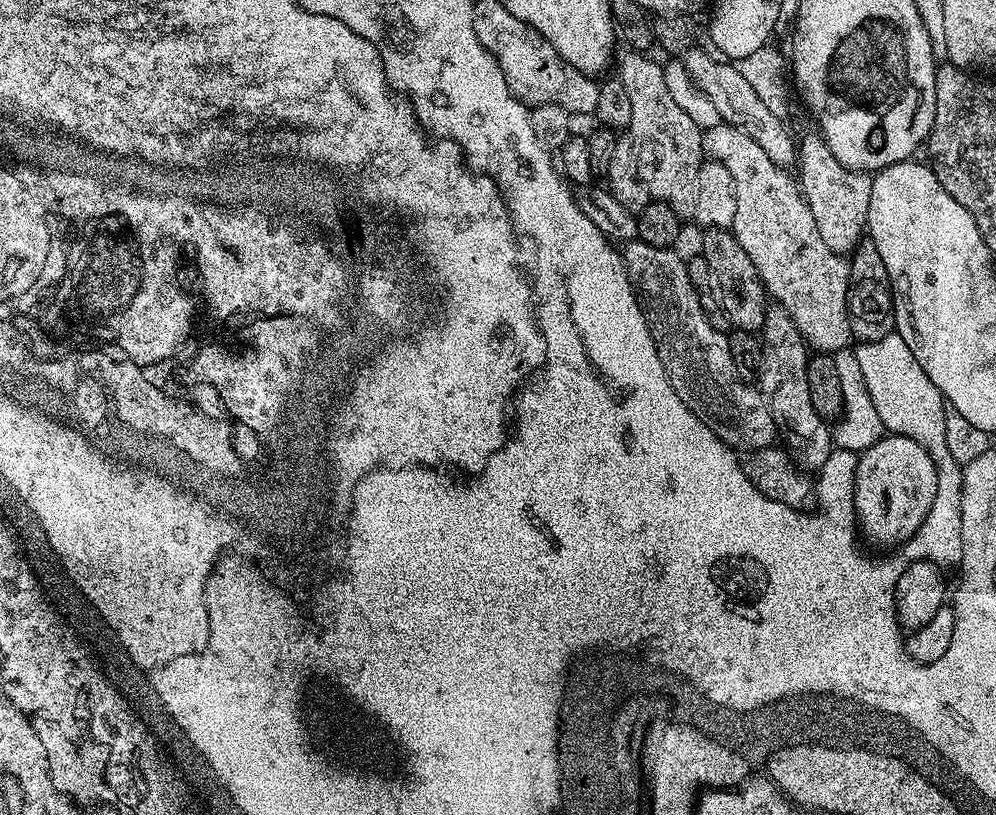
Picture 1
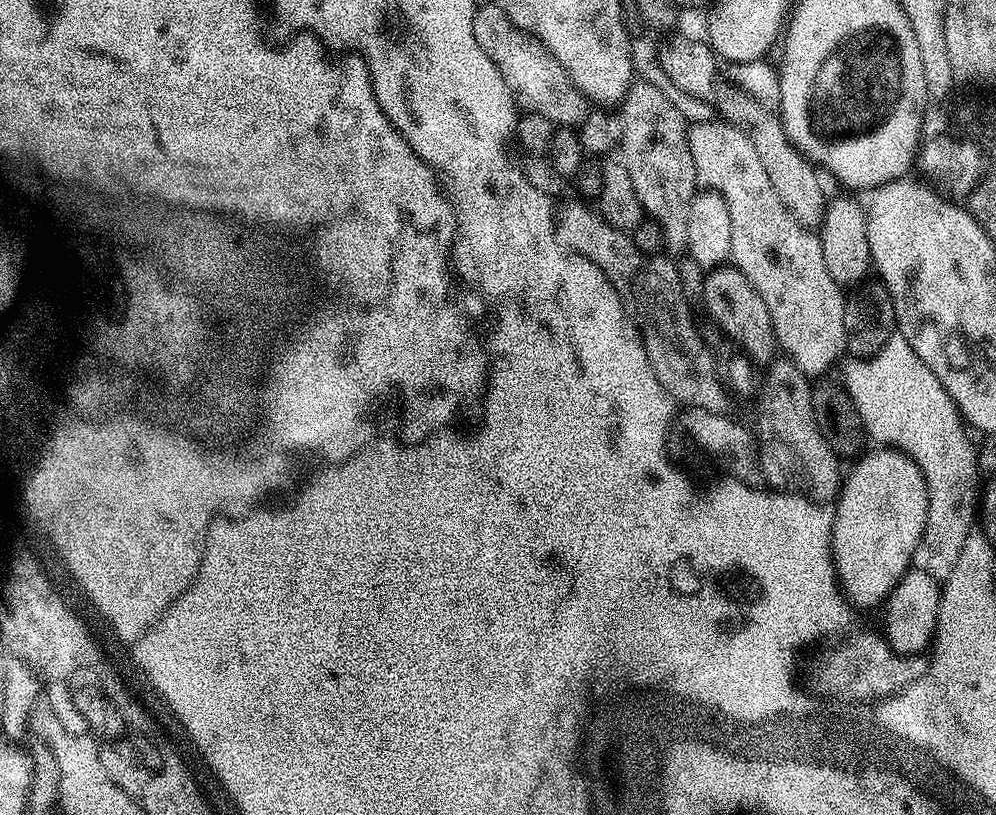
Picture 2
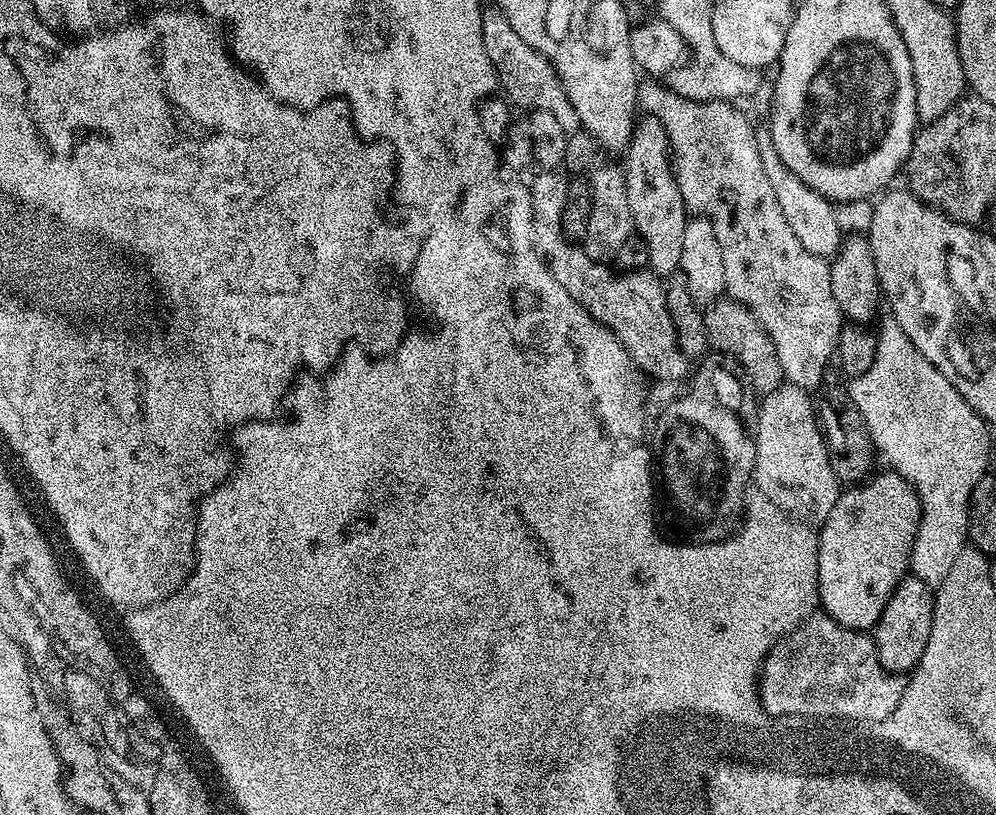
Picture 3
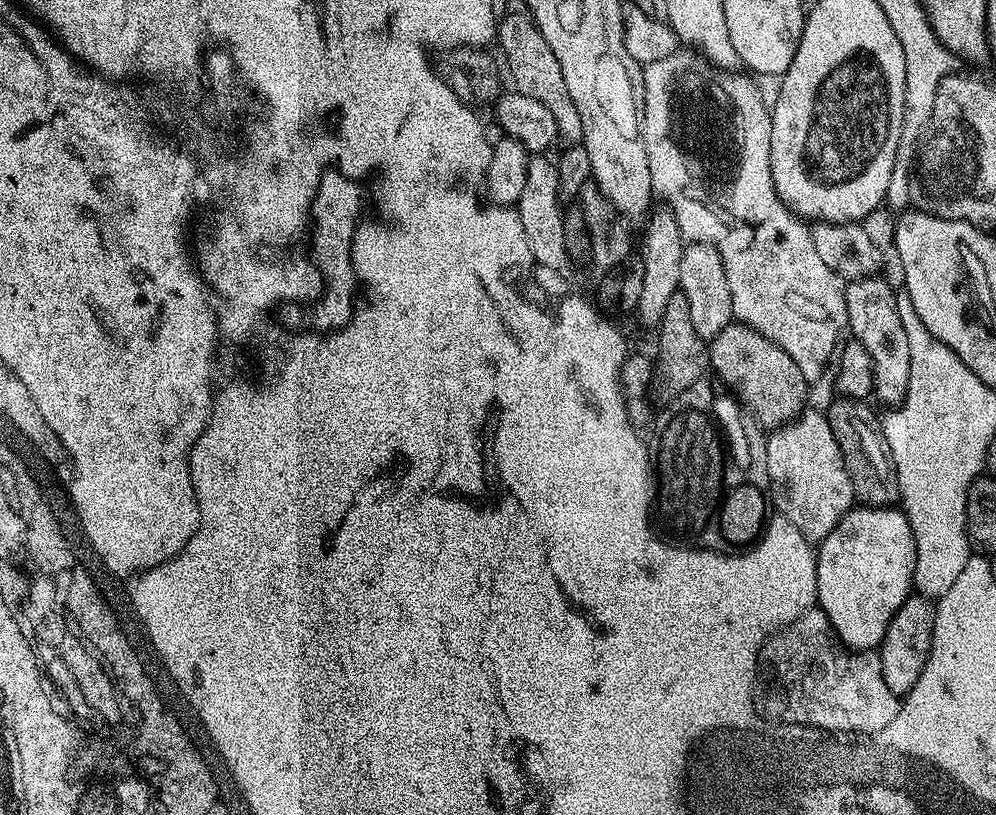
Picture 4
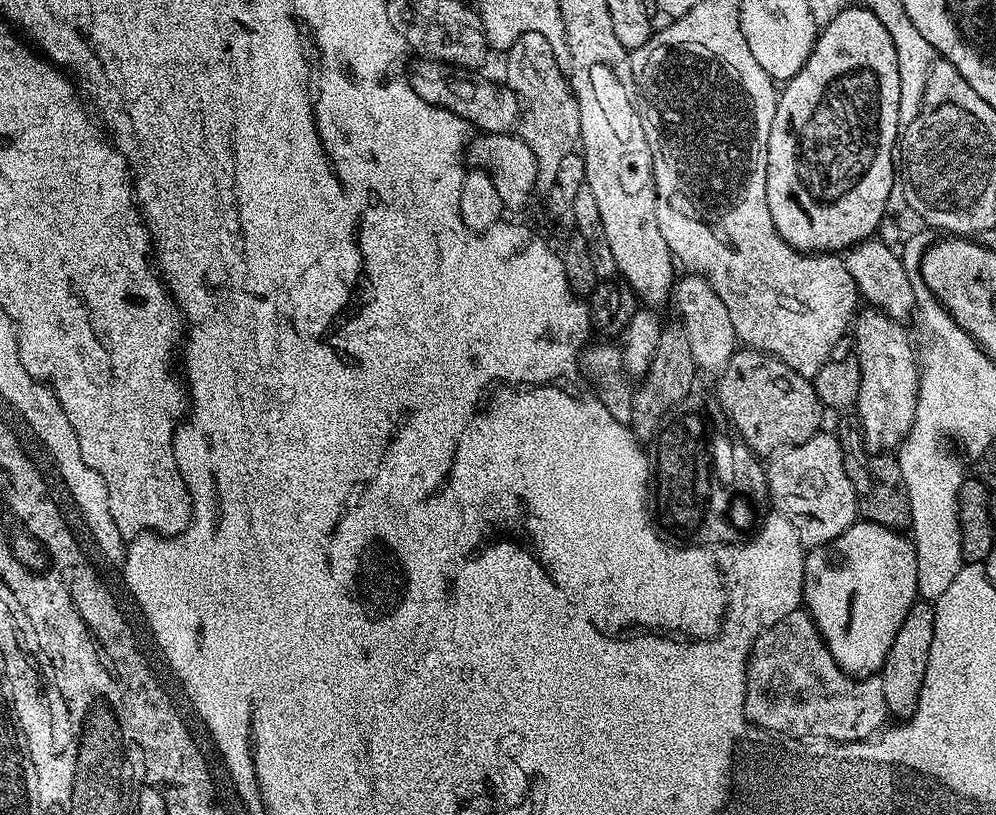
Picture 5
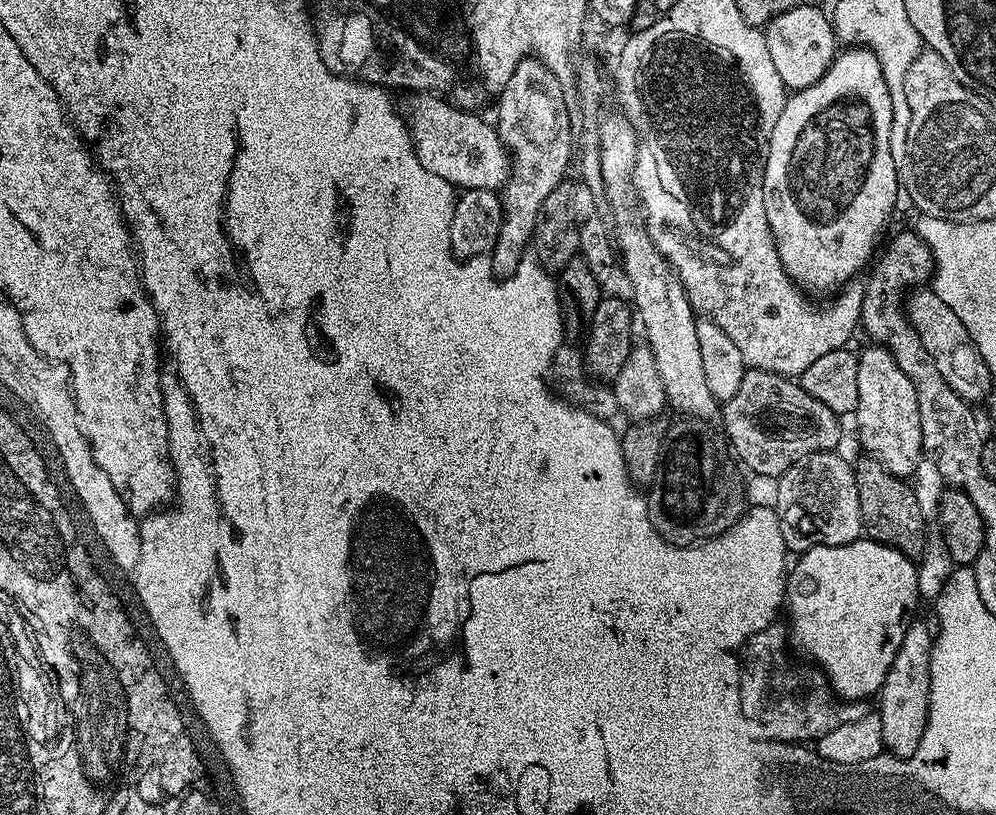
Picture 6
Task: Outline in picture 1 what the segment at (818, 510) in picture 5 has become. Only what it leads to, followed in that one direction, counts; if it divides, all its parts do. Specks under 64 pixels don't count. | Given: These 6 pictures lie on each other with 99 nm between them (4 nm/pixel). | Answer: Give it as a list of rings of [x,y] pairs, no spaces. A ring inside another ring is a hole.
[[[769,303],[764,311],[762,329],[762,362],[758,368],[760,393],[768,402],[770,413],[776,412],[778,424],[784,424],[789,431],[793,447],[797,448],[796,457],[801,468],[817,470],[834,451],[834,436],[829,425],[814,410],[810,402],[810,382],[806,378],[806,366],[810,359],[810,348],[804,335],[794,326],[794,320],[781,304]]]

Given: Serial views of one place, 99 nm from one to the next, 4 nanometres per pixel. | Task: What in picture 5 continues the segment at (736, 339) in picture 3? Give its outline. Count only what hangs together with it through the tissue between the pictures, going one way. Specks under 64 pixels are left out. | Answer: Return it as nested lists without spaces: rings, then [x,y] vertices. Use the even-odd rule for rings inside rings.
[[[747,346],[736,351],[730,358],[729,364],[730,368],[718,373],[720,381],[717,382],[716,388],[714,387],[714,396],[719,400],[720,408],[727,423],[734,429],[735,435],[756,456],[771,457],[791,445],[806,442],[811,436],[821,431],[820,419],[826,415],[826,412],[816,393],[816,385],[809,377],[790,370],[790,366],[786,366],[786,362]]]

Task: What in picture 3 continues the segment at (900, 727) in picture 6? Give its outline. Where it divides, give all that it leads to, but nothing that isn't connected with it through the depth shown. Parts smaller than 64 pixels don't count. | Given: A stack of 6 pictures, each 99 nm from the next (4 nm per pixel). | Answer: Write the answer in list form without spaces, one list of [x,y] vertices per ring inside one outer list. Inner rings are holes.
[[[915,578],[900,581],[896,593],[890,598],[874,629],[874,639],[880,665],[889,674],[908,674],[924,659],[930,642],[930,630],[934,618],[934,592],[926,582]]]

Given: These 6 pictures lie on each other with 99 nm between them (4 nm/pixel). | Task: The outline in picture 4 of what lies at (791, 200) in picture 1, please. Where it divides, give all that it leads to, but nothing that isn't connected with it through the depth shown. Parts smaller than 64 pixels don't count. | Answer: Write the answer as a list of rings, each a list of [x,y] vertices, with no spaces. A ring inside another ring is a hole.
[[[677,50],[666,54],[664,58],[658,58],[656,62],[643,65],[642,68],[642,119],[640,121],[640,135],[644,137],[646,154],[650,162],[650,178],[652,179],[652,190],[657,197],[665,200],[676,222],[680,227],[681,233],[689,241],[697,244],[711,244],[717,254],[722,258],[724,269],[726,270],[726,282],[730,282],[730,294],[732,295],[732,315],[739,323],[747,328],[758,330],[770,342],[774,342],[794,362],[798,365],[798,370],[810,382],[824,372],[824,367],[829,367],[838,345],[841,343],[842,335],[840,331],[848,328],[848,311],[846,310],[846,287],[845,281],[822,258],[818,255],[818,250],[814,250],[814,242],[809,225],[803,219],[797,218],[788,211],[784,203],[778,198],[774,178],[772,177],[772,167],[770,166],[770,130],[772,129],[772,114],[769,105],[764,105],[764,96],[760,93],[760,88],[751,80],[751,75],[745,74],[740,70],[729,70],[719,68],[708,59],[707,56],[696,50]]]

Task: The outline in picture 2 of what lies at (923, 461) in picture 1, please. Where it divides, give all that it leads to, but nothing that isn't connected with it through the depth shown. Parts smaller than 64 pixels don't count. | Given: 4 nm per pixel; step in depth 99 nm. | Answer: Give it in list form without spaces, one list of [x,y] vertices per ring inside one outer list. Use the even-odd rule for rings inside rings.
[[[880,448],[877,452],[867,452],[865,451],[853,463],[857,464],[849,472],[847,469],[840,486],[840,491],[835,497],[834,511],[832,513],[832,561],[836,567],[836,579],[840,581],[840,591],[844,593],[844,599],[857,609],[872,608],[875,604],[880,606],[887,601],[888,595],[894,590],[894,586],[904,577],[905,572],[913,567],[915,548],[918,546],[922,534],[926,530],[926,518],[928,517],[928,487],[924,481],[925,469],[917,461],[916,465],[906,453],[895,452],[892,448]]]

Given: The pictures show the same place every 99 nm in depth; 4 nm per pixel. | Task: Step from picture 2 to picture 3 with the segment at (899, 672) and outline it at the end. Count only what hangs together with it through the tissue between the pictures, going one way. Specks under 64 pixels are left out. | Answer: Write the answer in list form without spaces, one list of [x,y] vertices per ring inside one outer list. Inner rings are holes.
[[[817,610],[805,620],[801,620],[793,632],[787,632],[779,642],[768,651],[762,667],[759,679],[763,684],[770,684],[770,690],[774,690],[780,696],[792,696],[792,694],[826,694],[834,696],[836,702],[830,704],[830,712],[838,718],[852,720],[852,708],[858,708],[856,720],[871,722],[873,720],[886,720],[888,715],[904,702],[906,680],[903,675],[889,674],[880,665],[876,641],[871,635],[863,631],[853,631],[844,628],[834,617],[829,616],[823,610]]]

